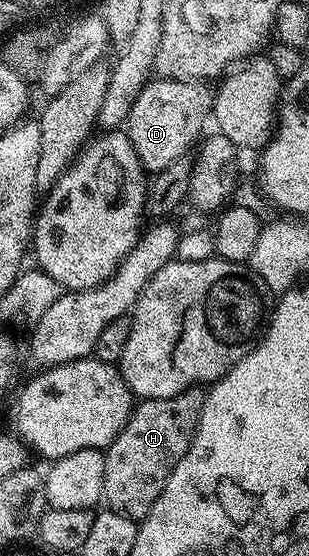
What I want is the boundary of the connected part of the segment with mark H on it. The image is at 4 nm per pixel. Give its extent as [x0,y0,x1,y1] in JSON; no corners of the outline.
[102,385,207,521]

